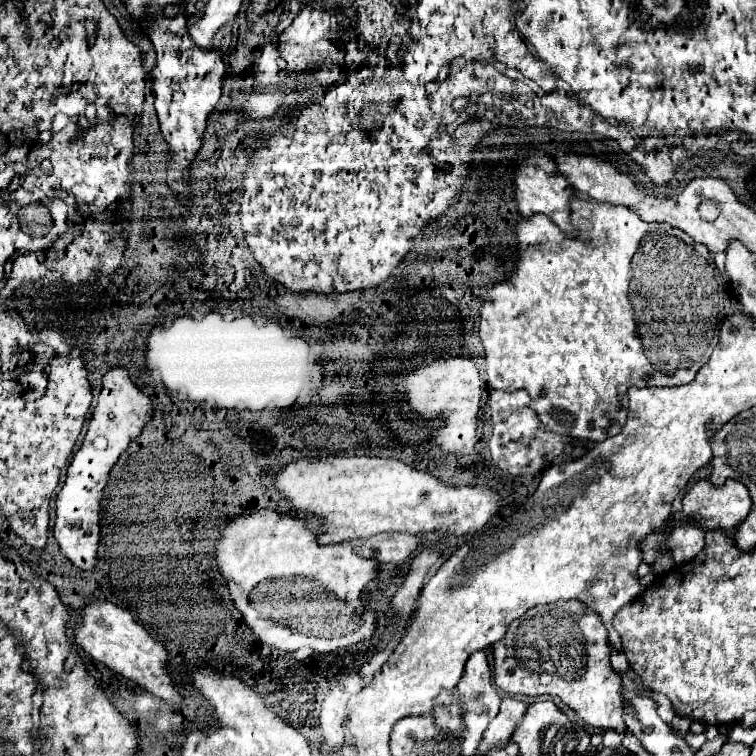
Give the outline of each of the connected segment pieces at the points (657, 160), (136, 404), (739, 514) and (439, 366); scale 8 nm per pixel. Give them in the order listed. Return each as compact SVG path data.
M671 149L662 151L645 151L645 161L642 167L646 172L649 180L655 184L657 178L671 178L671 182L674 178L674 172L669 172L671 166L669 166L669 160L671 160Z
M121 366L111 368L103 376L103 388L97 406L91 414L85 440L67 470L67 480L57 496L57 510L55 510L57 524L53 526L53 534L61 546L61 552L77 568L85 572L93 572L99 560L97 558L99 534L101 534L99 504L103 498L103 488L109 482L109 472L151 418L153 418L153 404L149 396L135 386L135 382L129 378L129 372L125 368Z
M701 480L683 498L683 512L687 516L695 518L697 522L701 522L703 528L707 528L707 530L711 530L711 528L723 528L723 530L737 528L747 518L751 508L753 508L753 502L749 498L749 490L739 480L725 480L725 484L719 488L713 488L709 480Z
M439 358L441 362L429 362L403 376L409 406L419 412L435 412L445 418L443 430L437 432L437 444L447 454L469 454L477 442L477 410L481 402L481 378L473 358Z

